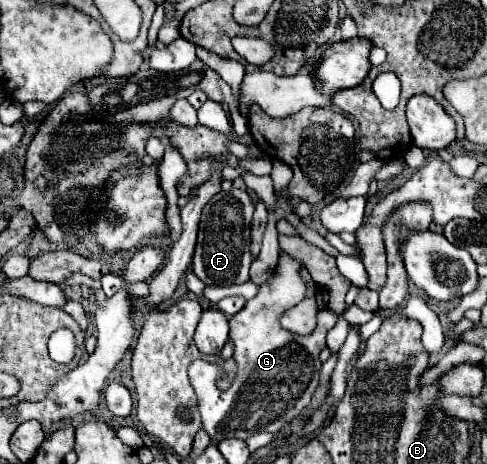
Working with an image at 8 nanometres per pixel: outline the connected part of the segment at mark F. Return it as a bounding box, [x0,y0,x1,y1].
[192,188,254,286]

